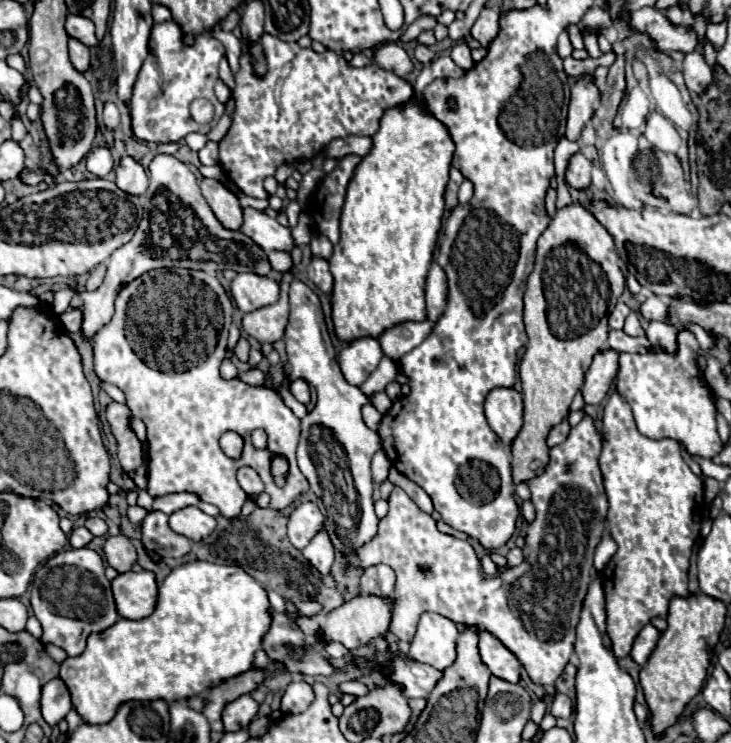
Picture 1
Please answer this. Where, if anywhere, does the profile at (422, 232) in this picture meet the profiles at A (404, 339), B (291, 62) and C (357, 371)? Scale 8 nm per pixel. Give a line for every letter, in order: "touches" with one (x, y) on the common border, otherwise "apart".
A: touches (398, 323)
B: touches (386, 109)
C: touches (361, 337)

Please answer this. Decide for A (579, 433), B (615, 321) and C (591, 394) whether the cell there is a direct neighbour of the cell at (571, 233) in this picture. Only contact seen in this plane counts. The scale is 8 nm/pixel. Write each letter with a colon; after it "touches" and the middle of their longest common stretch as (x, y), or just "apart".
A: touches (543, 468)
B: touches (610, 313)
C: touches (590, 365)

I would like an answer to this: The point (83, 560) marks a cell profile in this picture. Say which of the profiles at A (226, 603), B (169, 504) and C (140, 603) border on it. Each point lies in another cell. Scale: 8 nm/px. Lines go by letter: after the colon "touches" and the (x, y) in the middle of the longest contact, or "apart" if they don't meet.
A: touches (89, 636)
B: apart
C: touches (114, 599)

